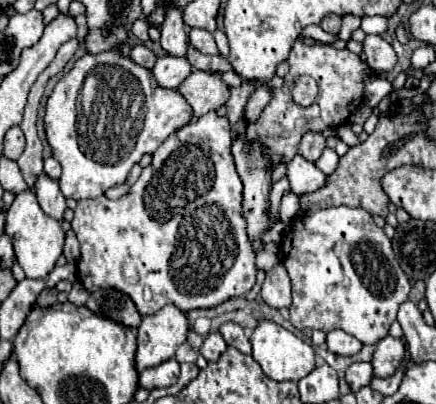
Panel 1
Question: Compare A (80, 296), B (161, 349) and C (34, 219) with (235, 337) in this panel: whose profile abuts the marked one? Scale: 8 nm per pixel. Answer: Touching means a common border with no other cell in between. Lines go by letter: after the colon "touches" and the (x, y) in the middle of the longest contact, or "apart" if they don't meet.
A: apart
B: apart
C: apart

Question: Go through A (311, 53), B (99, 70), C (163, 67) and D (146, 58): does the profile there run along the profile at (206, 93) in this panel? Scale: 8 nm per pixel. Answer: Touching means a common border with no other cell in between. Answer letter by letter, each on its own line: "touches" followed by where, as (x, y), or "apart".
A: touches (229, 96)
B: touches (187, 101)
C: touches (184, 80)
D: apart

